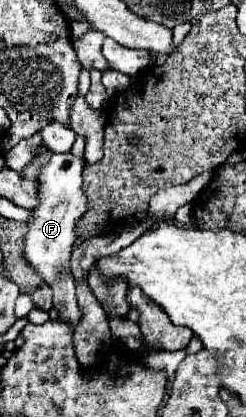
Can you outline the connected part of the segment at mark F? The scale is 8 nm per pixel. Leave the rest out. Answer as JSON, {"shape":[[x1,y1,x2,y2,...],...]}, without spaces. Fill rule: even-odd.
{"shape":[[52,153,50,161,38,171,38,177,36,177,36,181,38,181,38,191,36,191,38,205,32,209,32,217,28,221,28,233,24,237,26,261,42,277,42,281,46,285,50,285,50,289,54,293,52,295,52,307,58,309,58,317,64,323,68,323,72,329,80,323,80,317,82,317,78,301,76,301,76,281,74,281,74,275,70,271,70,255,72,255,72,247,78,239,78,233,76,233,78,221,86,213,86,193,82,189,82,169,84,167,86,167,84,155,78,157,78,155,72,155,72,153]]}

